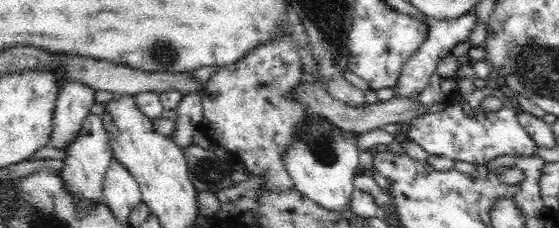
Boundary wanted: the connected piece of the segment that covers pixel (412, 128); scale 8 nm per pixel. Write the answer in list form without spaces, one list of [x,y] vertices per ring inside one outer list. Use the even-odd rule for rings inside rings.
[[[488,87],[477,89],[466,99],[468,105],[476,109],[472,115],[466,114],[458,103],[452,103],[452,107],[446,107],[440,113],[426,113],[411,119],[408,124],[408,138],[421,145],[429,155],[446,155],[455,161],[468,161],[474,165],[488,165],[490,161],[504,154],[513,156],[536,156],[537,145],[529,133],[516,119],[518,105],[515,101],[502,93],[500,87],[494,90]],[[490,95],[498,97],[502,106],[498,111],[484,111],[481,108],[482,101]]]

